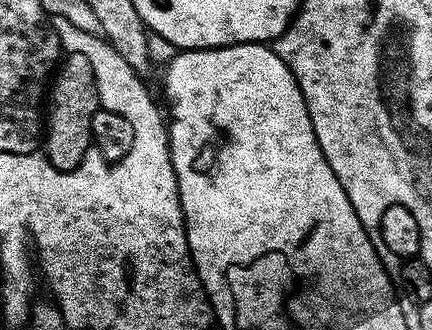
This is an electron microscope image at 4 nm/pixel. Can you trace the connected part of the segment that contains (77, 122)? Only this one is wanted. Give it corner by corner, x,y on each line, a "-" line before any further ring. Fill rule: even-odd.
80,53
66,54
52,76
47,91
47,110
43,115
43,154
55,169
74,171
81,160
90,154
91,117
97,110
99,104
91,63

